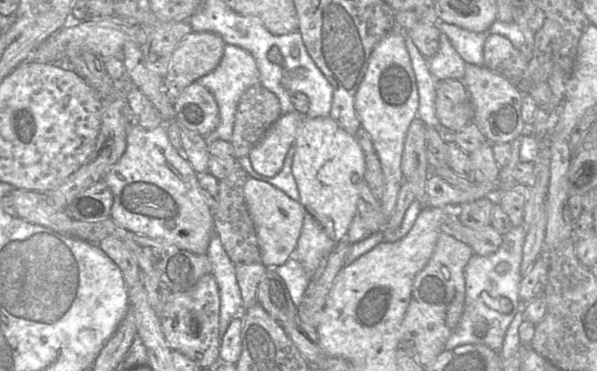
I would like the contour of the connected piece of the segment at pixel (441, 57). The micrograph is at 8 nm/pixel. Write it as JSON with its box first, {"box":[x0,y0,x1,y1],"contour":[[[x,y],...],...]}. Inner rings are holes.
{"box":[429,34,466,80],"contour":[[[445,34],[440,35],[439,48],[436,54],[429,60],[429,70],[438,80],[460,79],[466,71],[466,62],[452,46]]]}

